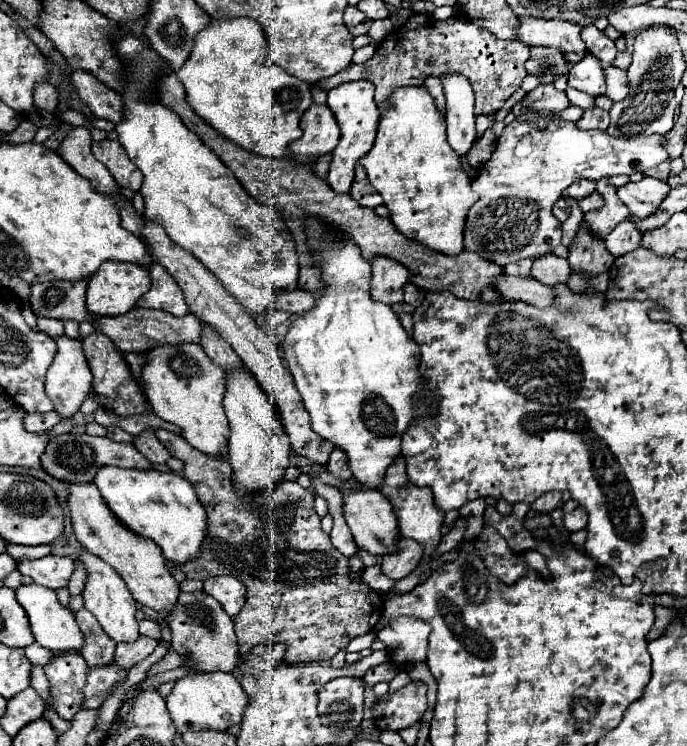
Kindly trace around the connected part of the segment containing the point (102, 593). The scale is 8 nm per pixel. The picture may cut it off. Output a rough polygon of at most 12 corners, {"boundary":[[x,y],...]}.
{"boundary":[[88,550],[82,592],[114,642],[138,640],[136,600],[118,572]]}

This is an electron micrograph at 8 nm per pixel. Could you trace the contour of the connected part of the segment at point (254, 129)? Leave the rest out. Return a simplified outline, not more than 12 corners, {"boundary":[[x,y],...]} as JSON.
{"boundary":[[212,18],[176,74],[190,108],[288,160],[310,84],[270,68],[262,26]]}

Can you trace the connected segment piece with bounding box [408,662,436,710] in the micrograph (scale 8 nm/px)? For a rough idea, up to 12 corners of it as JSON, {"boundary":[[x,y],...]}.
{"boundary":[[426,662],[410,664],[410,680],[428,684],[428,710],[436,702],[436,680]]}

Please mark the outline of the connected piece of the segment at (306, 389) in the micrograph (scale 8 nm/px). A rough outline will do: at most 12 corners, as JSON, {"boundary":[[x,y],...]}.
{"boundary":[[358,246],[282,344],[312,430],[376,490],[418,418],[420,348]]}

